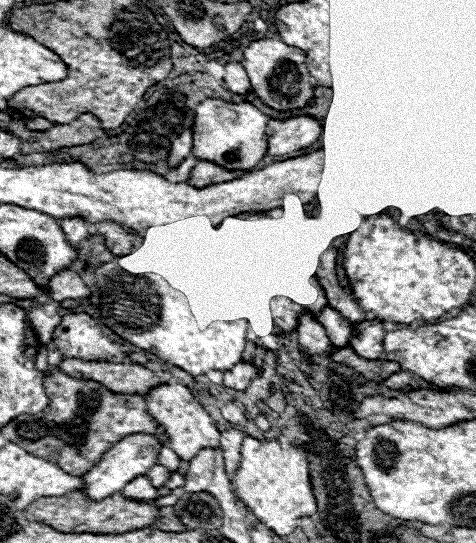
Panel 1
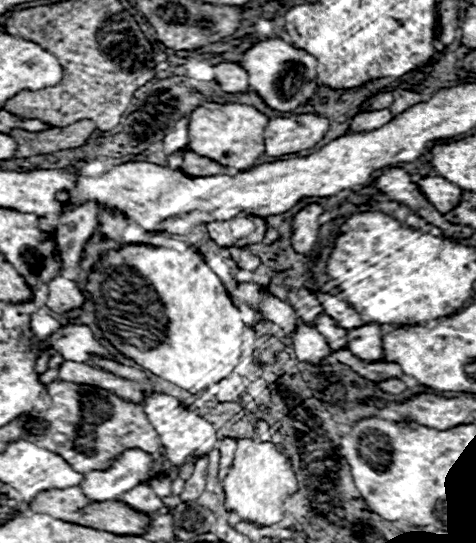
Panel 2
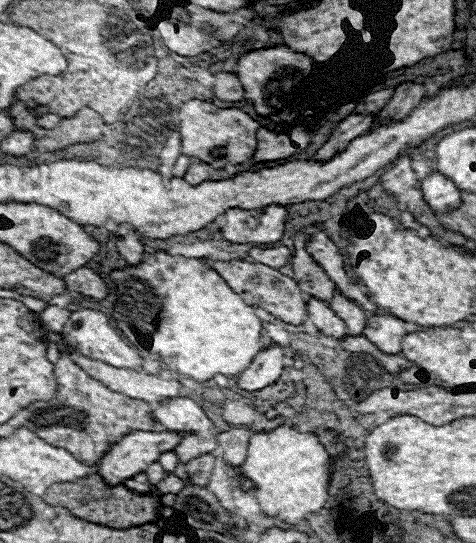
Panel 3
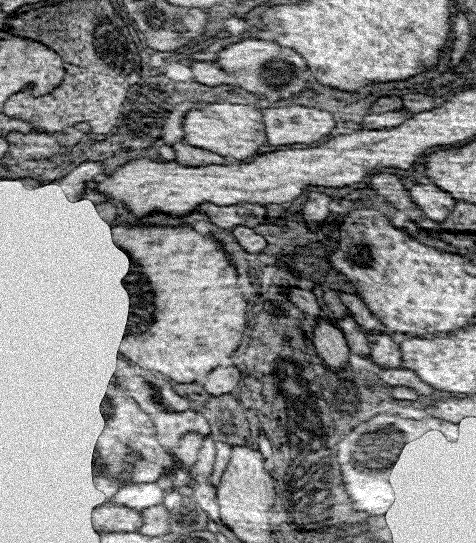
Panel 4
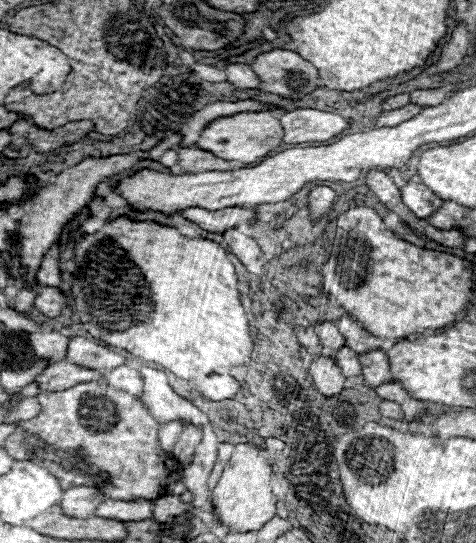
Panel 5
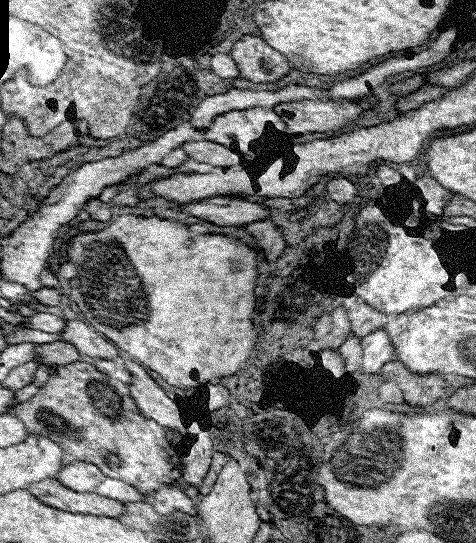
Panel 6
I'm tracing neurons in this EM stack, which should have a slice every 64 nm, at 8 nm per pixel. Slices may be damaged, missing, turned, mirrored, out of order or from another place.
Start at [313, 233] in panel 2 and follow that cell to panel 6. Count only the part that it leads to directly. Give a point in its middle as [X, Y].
[340, 191]

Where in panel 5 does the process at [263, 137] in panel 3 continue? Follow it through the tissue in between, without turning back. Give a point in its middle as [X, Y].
[305, 126]

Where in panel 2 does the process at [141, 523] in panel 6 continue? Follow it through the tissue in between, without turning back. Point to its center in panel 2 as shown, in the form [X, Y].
[160, 525]

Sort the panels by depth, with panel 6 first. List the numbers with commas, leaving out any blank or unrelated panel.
6, 5, 4, 2, 1, 3

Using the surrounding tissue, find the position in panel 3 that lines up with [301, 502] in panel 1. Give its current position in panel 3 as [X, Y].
[305, 496]

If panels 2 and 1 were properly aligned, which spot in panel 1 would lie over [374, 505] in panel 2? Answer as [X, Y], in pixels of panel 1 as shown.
[384, 510]

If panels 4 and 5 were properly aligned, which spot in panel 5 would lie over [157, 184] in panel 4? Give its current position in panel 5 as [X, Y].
[152, 192]

